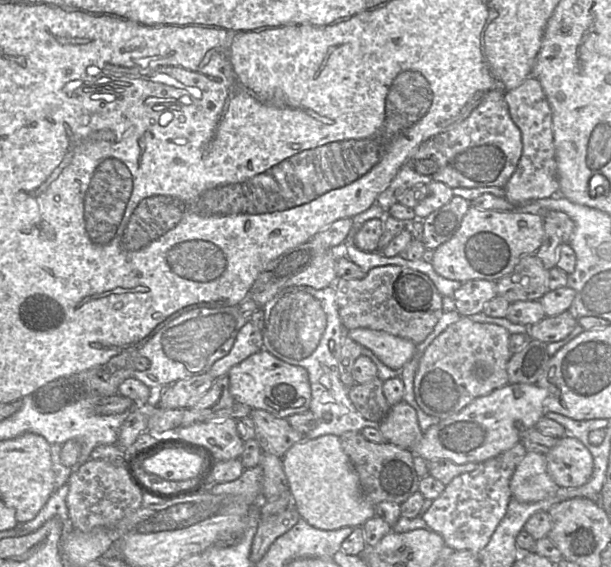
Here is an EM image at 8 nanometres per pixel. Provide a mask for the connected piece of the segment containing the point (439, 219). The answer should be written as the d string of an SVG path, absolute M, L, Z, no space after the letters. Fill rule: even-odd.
M461 196L452 199L423 219L422 244L425 249L435 250L447 242L458 230L471 202Z

